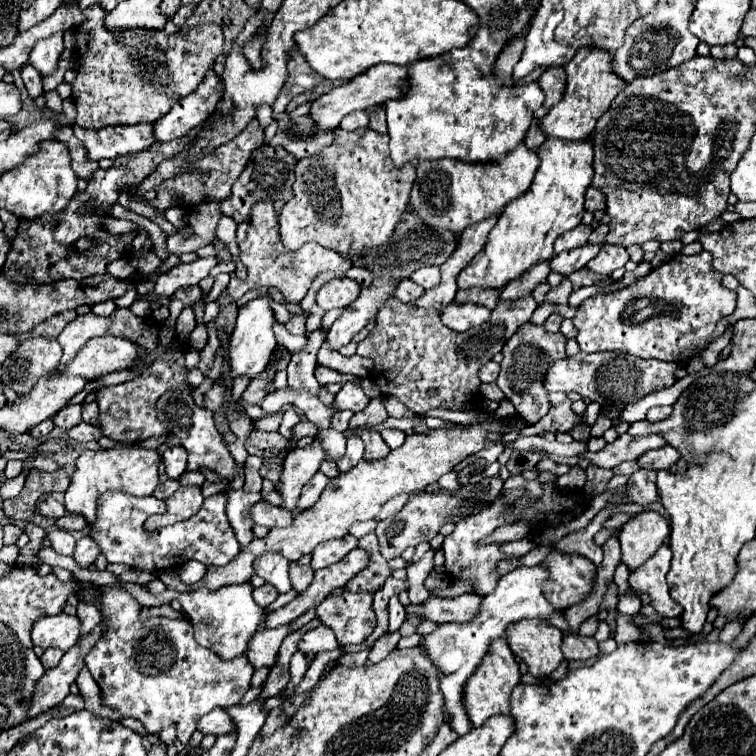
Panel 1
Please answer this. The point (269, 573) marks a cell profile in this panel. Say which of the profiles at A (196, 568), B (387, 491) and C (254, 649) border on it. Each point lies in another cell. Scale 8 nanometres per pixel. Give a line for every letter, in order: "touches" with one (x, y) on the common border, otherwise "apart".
A: apart
B: touches (267, 552)
C: apart

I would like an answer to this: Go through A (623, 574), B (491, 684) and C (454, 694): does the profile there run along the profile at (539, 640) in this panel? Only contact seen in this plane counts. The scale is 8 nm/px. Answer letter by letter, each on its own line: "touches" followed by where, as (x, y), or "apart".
A: apart
B: touches (511, 650)
C: touches (523, 619)

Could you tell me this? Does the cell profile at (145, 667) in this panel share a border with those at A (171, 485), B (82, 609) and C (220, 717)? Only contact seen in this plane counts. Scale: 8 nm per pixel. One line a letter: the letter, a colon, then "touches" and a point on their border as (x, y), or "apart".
A: apart
B: touches (100, 613)
C: touches (207, 713)

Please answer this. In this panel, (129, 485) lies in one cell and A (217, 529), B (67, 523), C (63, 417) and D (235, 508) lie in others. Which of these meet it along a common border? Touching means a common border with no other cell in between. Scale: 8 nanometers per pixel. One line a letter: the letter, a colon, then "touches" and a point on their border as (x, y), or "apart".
A: touches (119, 491)
B: touches (79, 515)
C: apart
D: apart

